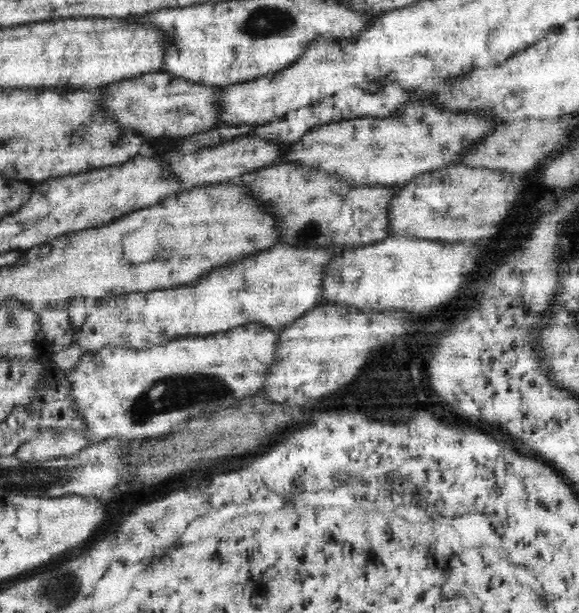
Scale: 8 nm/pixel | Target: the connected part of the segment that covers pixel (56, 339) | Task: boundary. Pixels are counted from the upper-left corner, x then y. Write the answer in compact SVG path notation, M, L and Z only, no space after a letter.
M43 308L38 315L52 353L61 352L73 344L76 329L70 323L67 309Z

